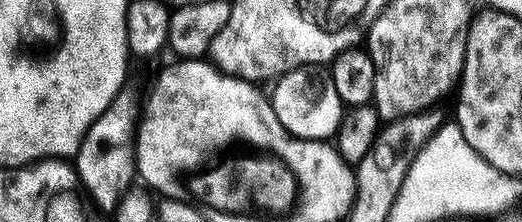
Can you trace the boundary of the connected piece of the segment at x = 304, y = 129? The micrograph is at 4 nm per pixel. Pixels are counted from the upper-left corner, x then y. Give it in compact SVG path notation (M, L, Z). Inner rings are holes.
M309 65L294 68L279 77L273 88L274 92L270 94L273 112L291 137L301 140L328 140L337 135L344 105L336 93L335 82L325 67Z

